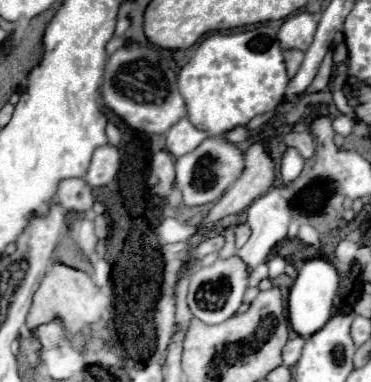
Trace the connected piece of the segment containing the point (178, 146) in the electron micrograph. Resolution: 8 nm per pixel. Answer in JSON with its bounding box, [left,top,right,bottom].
[167,118,209,158]

